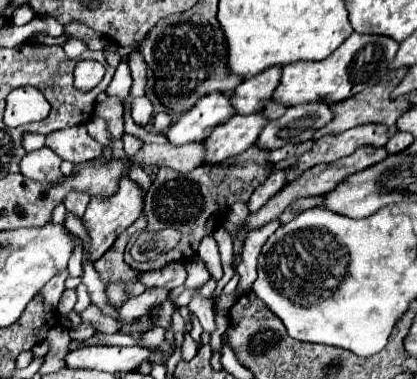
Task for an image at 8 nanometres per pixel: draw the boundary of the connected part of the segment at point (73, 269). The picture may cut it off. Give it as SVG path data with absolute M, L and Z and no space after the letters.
M70 233L71 237L74 241L74 252L72 257L69 260L68 263L68 274L69 277L76 278L76 277L81 277L82 276L82 254L83 254L83 241L75 234Z

